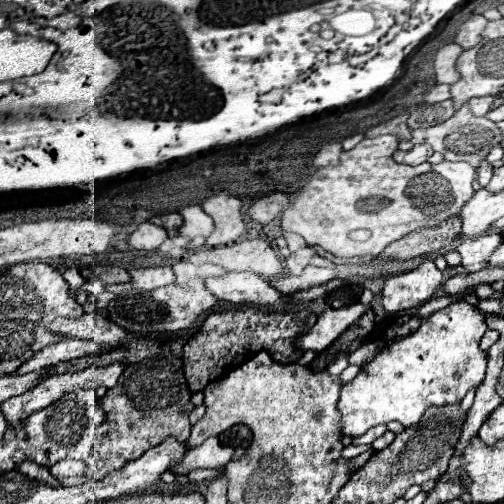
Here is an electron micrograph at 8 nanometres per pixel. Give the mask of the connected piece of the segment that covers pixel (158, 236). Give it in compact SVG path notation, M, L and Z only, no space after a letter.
M144 222L138 226L134 234L130 234L130 246L142 252L152 252L156 250L164 240L166 240L166 230L162 226L156 226L152 222Z

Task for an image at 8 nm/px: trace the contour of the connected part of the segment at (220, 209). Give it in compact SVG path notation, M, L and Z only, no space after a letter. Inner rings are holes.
M216 194L202 202L202 208L214 218L214 232L206 240L206 246L226 246L240 240L246 232L244 222L244 204L240 198L224 194Z

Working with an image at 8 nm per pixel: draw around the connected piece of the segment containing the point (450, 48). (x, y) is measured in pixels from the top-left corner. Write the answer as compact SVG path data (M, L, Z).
M446 44L442 46L434 56L434 70L438 84L456 84L460 80L460 74L456 70L456 60L462 54L462 46Z

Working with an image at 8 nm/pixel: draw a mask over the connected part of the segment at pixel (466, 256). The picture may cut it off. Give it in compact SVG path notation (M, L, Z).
M486 234L476 240L462 240L458 244L458 252L462 256L462 266L466 272L478 272L488 266L490 256L502 244L500 234Z

